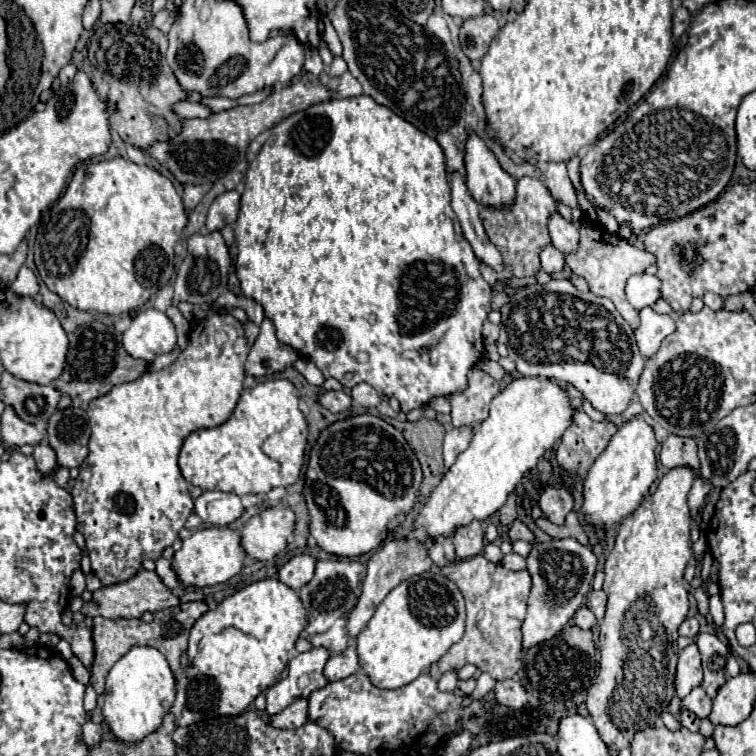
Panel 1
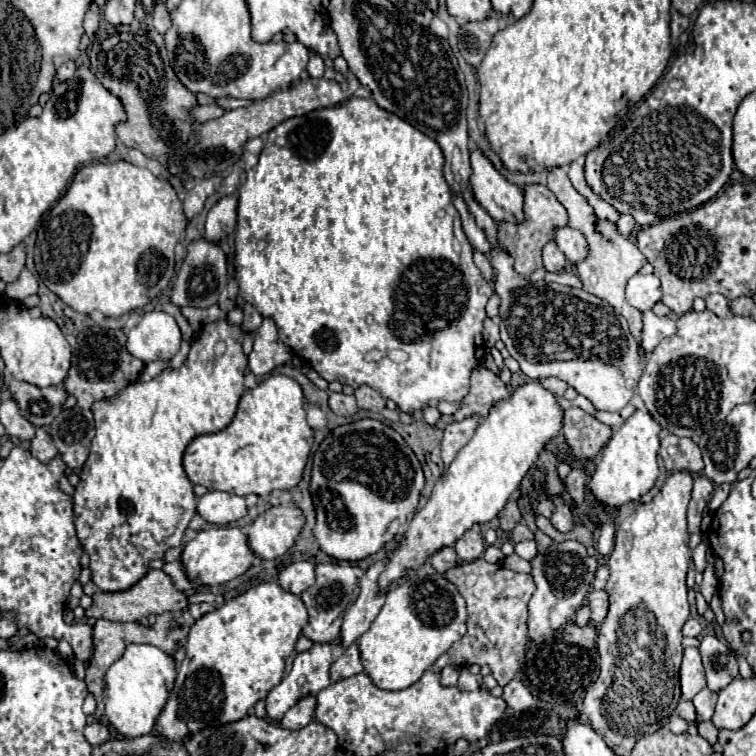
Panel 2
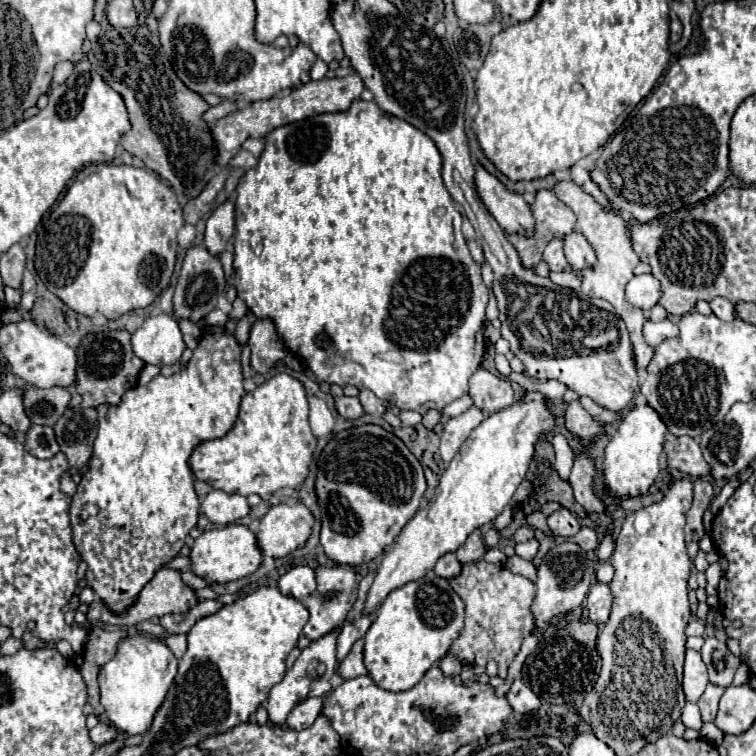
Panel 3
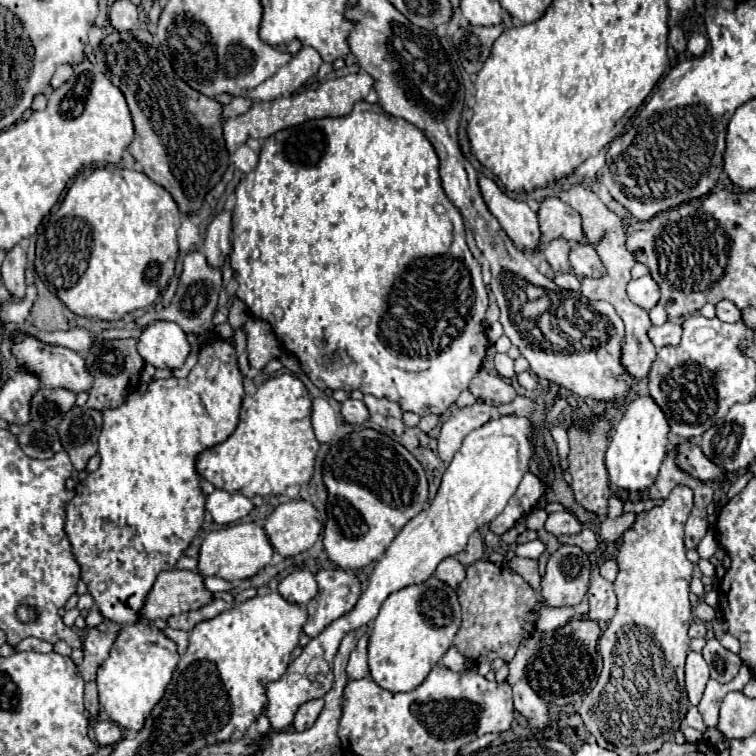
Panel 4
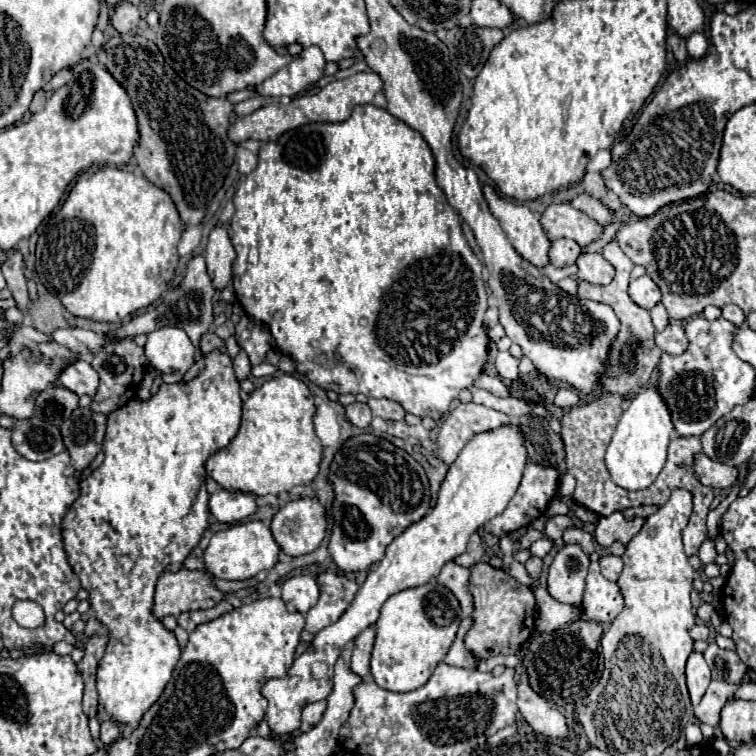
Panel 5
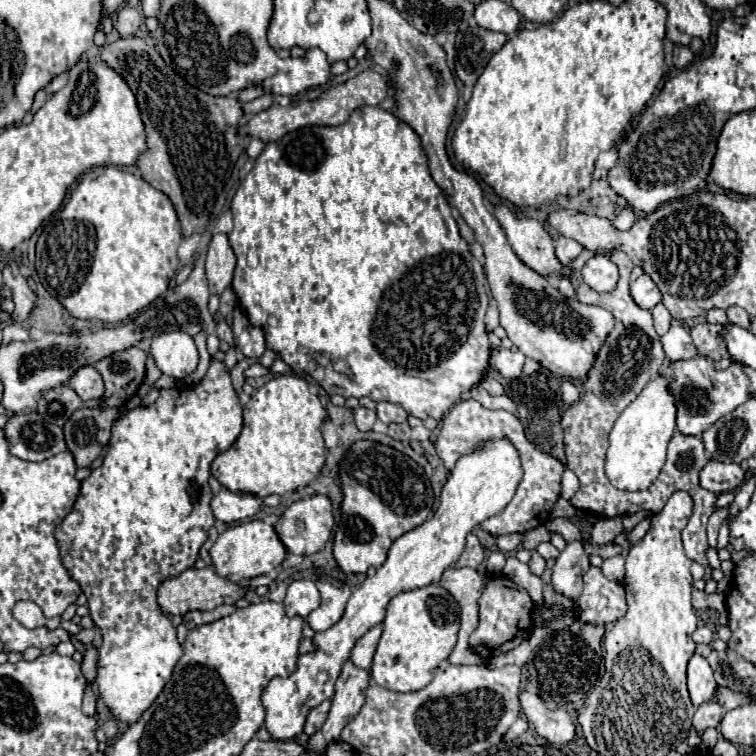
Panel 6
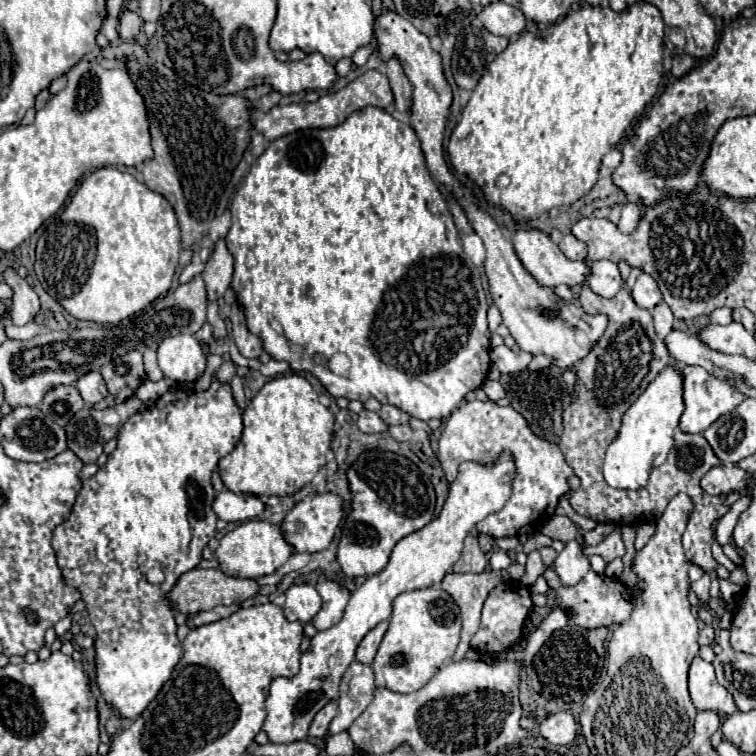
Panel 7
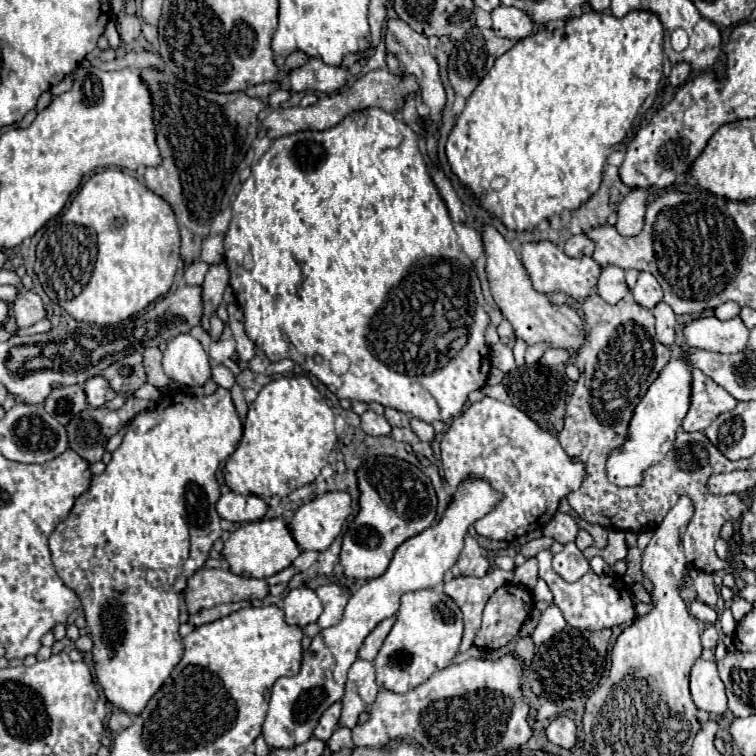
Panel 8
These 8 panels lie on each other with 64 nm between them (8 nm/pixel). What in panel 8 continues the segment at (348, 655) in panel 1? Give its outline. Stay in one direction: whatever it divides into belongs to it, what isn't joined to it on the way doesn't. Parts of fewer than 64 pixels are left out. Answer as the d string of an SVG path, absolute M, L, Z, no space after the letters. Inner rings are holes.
M386 618L386 620L382 620L382 622L366 636L362 648L358 650L358 658L360 658L360 660L370 660L370 662L372 662L372 660L376 658L382 642L384 642L384 638L388 636L388 632L390 632L390 628L392 628L392 624L394 624L394 618Z

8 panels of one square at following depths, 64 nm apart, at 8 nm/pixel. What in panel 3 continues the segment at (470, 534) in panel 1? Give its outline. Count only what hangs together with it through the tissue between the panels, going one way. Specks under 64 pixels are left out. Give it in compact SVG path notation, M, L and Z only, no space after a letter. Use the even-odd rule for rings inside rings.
M476 528L476 532L472 532L472 536L468 536L468 540L456 550L456 556L462 564L466 562L476 562L484 556L486 552L486 546L482 542L482 536L480 536L480 530Z

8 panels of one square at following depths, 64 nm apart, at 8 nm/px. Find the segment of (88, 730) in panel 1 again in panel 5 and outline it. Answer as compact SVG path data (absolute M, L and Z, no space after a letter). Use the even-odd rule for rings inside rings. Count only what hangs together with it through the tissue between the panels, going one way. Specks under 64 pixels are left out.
M108 720L108 722L102 722L100 724L100 740L108 746L108 744L112 744L112 742L116 742L120 738L120 726L116 724L116 722L112 722L112 720Z

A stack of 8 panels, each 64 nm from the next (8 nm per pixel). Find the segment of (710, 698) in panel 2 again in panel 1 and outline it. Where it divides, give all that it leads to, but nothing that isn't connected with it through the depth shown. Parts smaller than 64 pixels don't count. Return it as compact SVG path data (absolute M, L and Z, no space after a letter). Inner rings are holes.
M698 686L694 688L688 696L682 698L682 708L688 708L692 710L698 718L706 718L710 708L712 708L712 700L708 698L708 694Z

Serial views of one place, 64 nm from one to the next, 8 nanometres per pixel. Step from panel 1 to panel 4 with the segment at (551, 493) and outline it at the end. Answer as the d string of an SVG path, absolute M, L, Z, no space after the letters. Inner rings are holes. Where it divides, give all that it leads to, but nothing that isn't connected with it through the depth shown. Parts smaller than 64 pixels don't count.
M568 510L562 512L554 512L548 516L546 520L546 530L554 536L562 536L562 534L578 534L582 530L582 524L576 520L574 514L570 514Z

